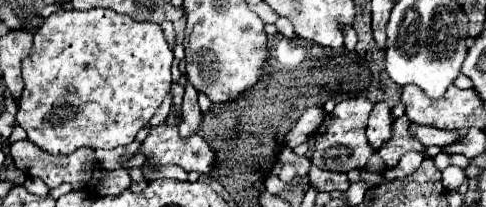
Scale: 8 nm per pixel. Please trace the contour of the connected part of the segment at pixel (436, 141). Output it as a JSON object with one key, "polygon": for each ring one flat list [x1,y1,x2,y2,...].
{"polygon":[[415,123,409,125,409,133,411,133,419,143,423,143,425,147,429,147,429,145,447,147,447,145,451,145,451,143,461,141,461,135,457,135,455,131,441,131,441,129,435,129,435,127,425,127,425,125,415,125]]}

